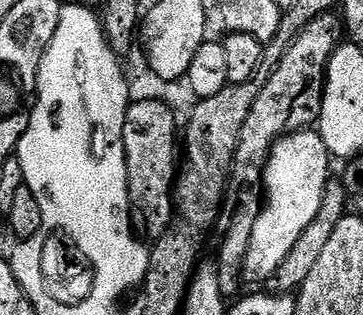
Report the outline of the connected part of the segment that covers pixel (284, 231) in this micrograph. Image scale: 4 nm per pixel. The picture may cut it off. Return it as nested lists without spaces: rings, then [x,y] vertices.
[[[307,128],[278,139],[266,162],[262,181],[266,198],[264,197],[245,254],[243,277],[247,283],[249,281],[258,282],[258,284],[265,283],[276,272],[276,268],[284,262],[284,257],[288,256],[288,252],[308,228],[308,224],[316,218],[322,203],[322,195],[326,192],[326,183],[330,180],[330,175],[328,175],[330,162],[332,163],[332,156],[319,131]]]

